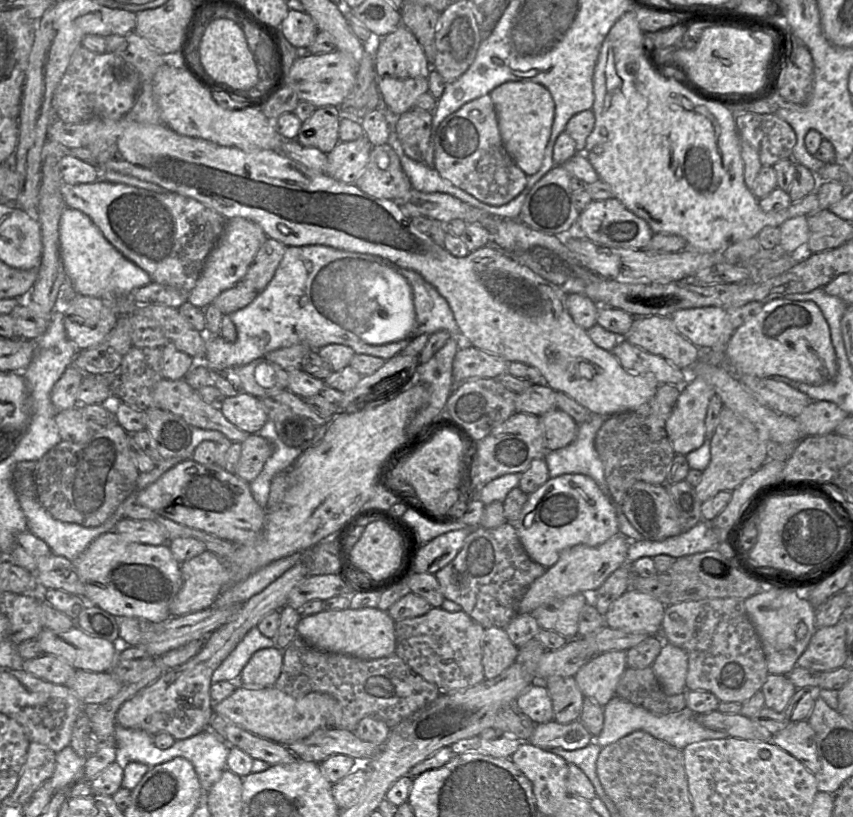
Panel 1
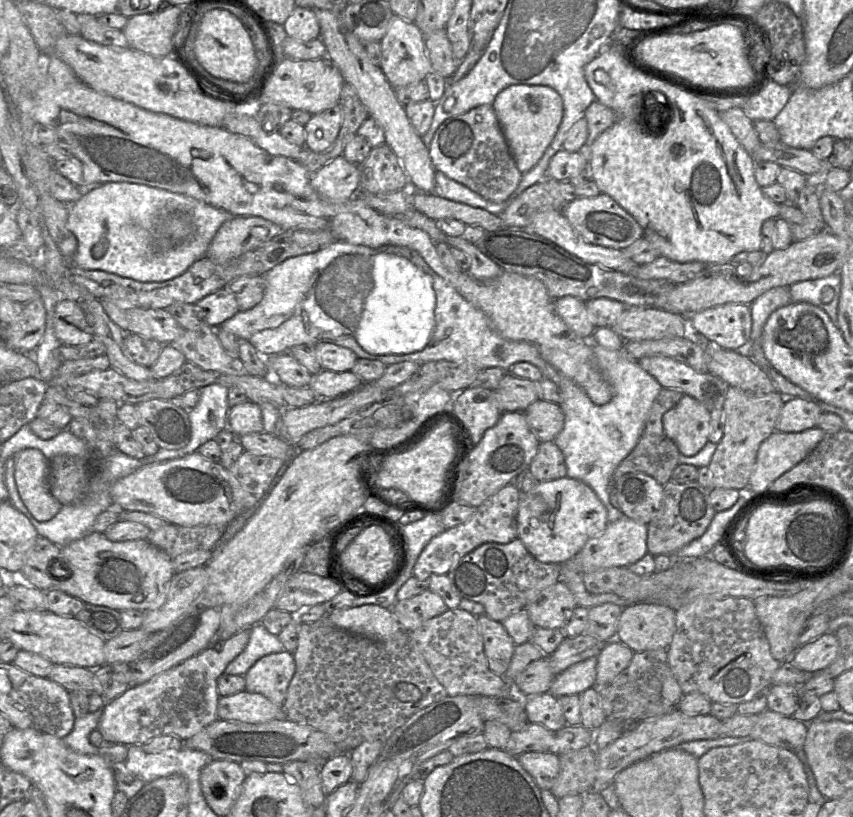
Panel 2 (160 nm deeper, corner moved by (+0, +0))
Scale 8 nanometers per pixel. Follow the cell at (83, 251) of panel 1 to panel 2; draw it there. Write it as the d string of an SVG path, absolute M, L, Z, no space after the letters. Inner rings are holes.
M130 182L94 186L68 206L68 228L77 239L77 250L70 264L139 282L164 282L184 273L194 262L206 256L217 230L234 217L230 212L194 197ZM176 211L191 217L193 237L170 251L157 252L154 246L159 232L158 220Z

